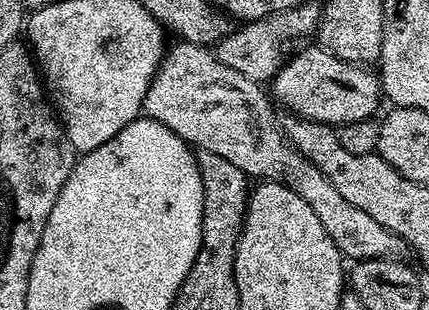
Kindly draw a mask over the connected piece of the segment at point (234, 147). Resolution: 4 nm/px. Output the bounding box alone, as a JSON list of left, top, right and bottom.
[142,41,407,260]

